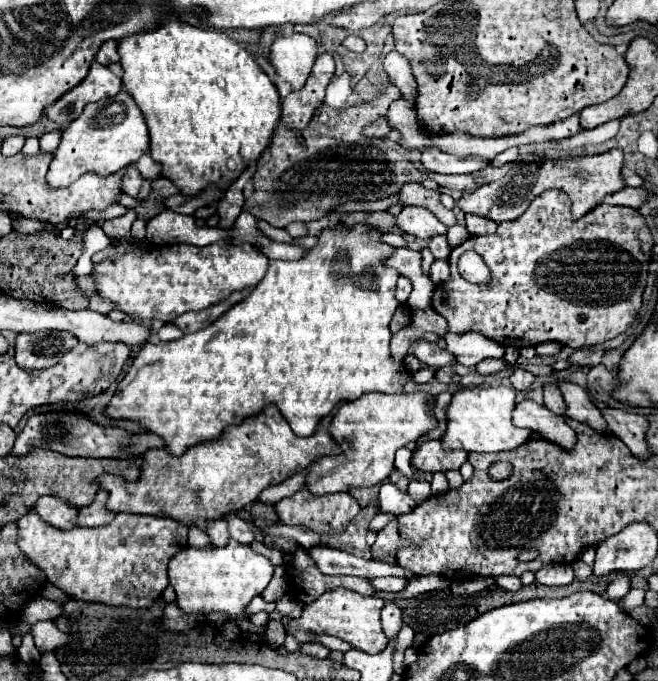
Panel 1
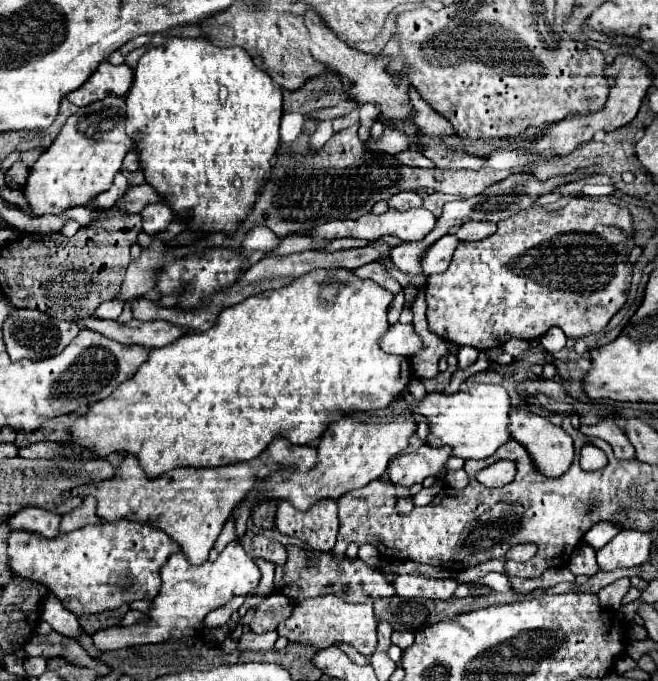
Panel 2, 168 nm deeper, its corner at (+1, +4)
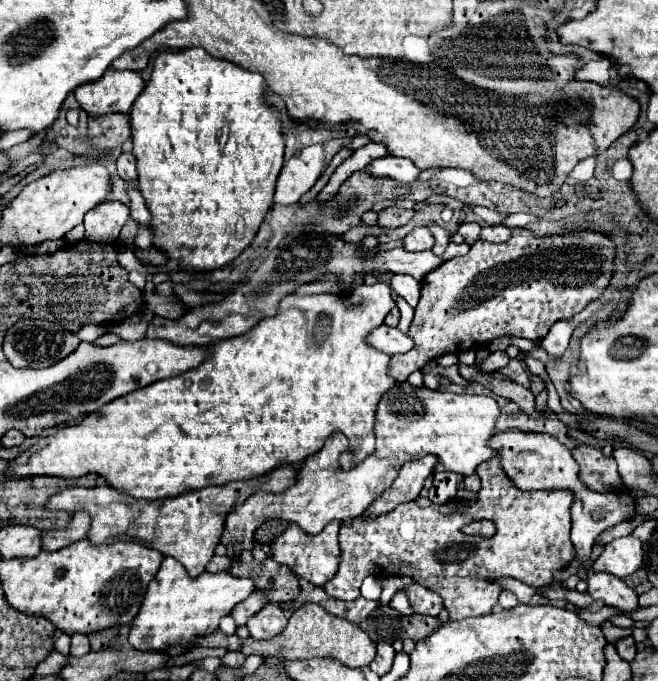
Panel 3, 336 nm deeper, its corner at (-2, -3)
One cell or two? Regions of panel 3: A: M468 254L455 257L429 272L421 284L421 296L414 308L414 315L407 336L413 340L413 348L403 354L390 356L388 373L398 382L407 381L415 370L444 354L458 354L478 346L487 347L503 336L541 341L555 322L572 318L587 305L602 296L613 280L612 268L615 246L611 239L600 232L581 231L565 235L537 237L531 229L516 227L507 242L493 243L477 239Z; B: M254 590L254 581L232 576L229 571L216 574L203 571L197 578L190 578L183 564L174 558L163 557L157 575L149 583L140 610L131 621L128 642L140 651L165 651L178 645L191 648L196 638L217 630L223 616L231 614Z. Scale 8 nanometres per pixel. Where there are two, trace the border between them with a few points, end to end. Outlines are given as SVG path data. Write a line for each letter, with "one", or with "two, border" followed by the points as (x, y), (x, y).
A: one
B: one

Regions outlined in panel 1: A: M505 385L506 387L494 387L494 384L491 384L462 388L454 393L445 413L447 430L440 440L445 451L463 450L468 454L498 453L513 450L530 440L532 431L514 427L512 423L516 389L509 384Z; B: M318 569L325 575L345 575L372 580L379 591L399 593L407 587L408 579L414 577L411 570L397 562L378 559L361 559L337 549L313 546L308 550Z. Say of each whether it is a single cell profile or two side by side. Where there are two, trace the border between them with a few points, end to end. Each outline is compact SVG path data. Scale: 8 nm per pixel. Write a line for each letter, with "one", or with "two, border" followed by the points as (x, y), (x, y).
A: one
B: two, border (407, 579), (405, 577), (386, 575), (378, 576), (372, 580)

